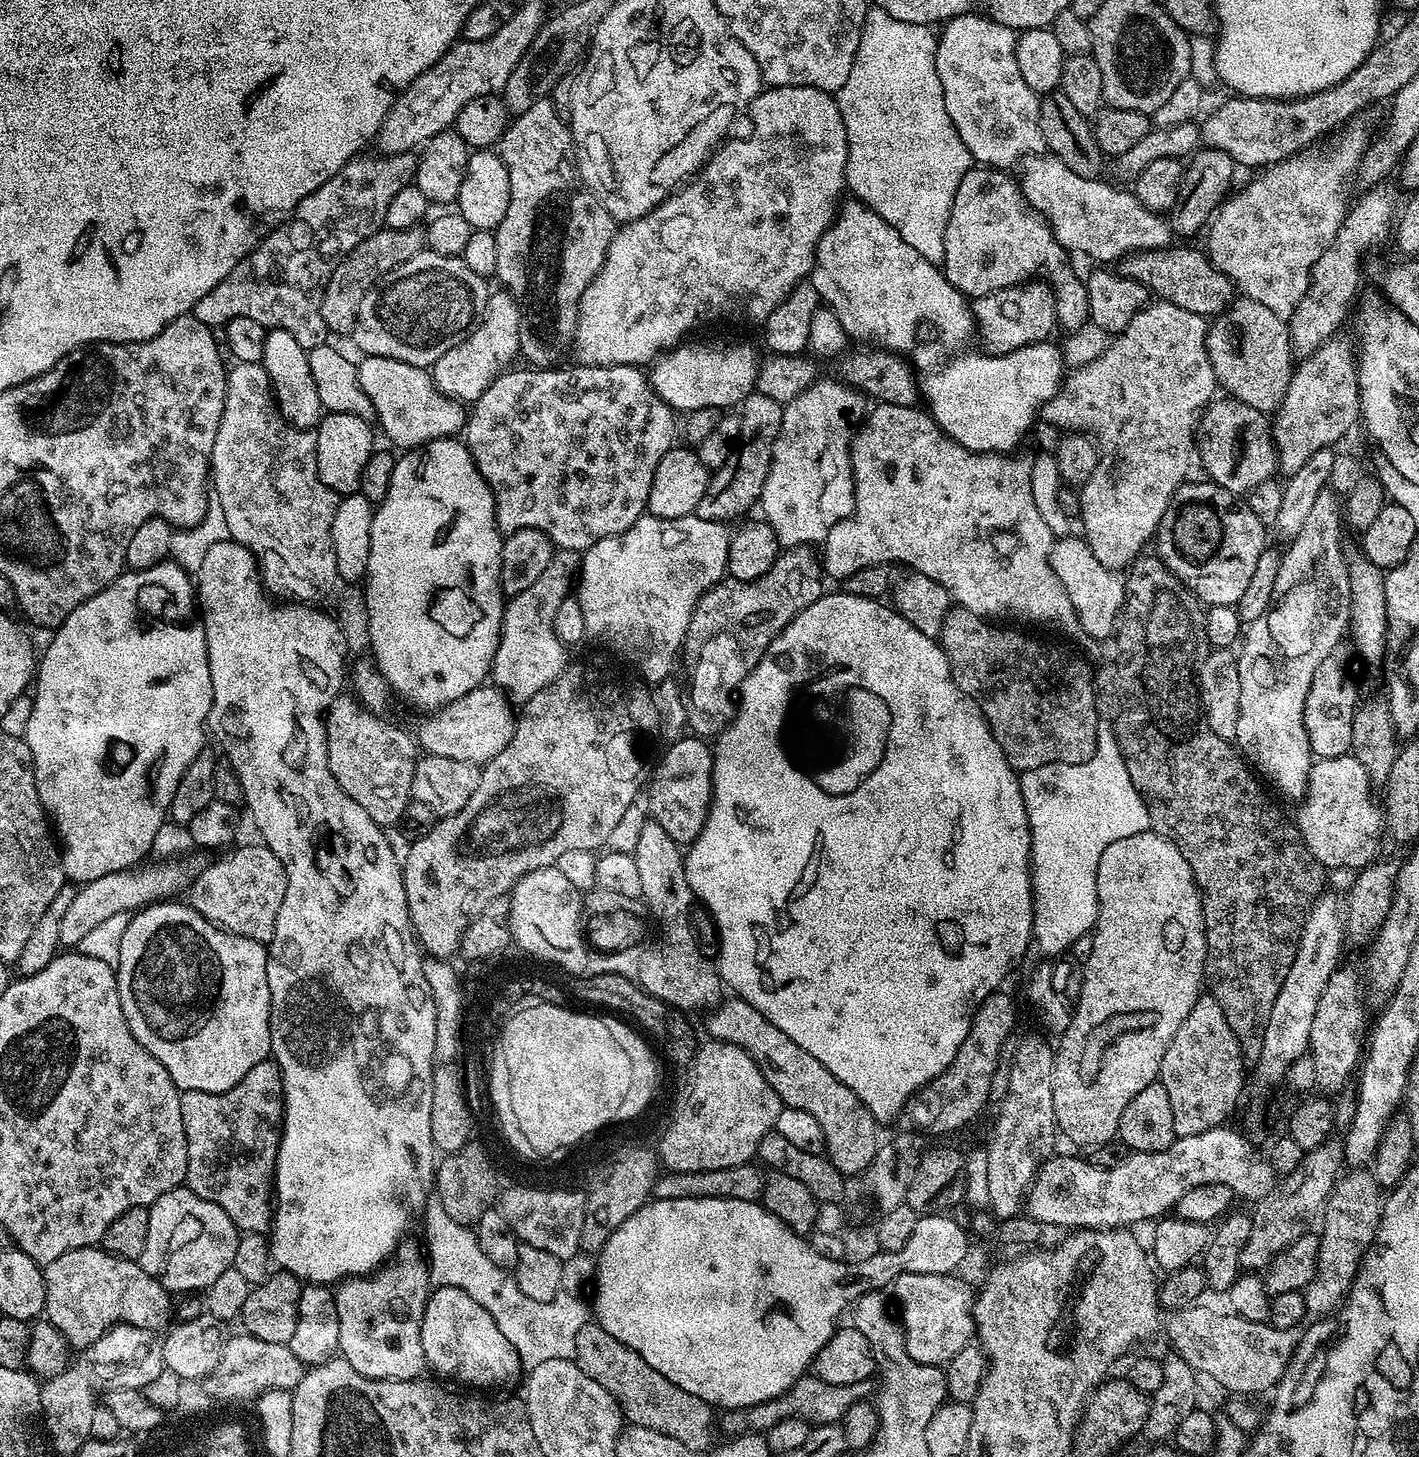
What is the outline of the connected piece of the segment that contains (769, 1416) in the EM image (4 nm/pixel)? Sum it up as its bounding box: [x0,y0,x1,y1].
[718,1374,874,1437]

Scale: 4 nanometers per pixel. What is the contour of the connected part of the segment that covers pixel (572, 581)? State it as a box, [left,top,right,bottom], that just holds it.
[490,548,581,702]

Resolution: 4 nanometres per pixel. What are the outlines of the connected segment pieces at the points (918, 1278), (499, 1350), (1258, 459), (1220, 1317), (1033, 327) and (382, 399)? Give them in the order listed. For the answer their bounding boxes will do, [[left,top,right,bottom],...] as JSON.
[[894,1273,976,1365],[422,1288,522,1390],[1194,398,1278,494],[1168,1306,1297,1394],[971,278,1056,354],[356,356,466,450]]

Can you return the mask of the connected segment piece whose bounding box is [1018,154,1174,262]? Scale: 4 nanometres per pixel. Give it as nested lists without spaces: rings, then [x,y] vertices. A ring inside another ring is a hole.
[[[1037,154],[1027,157],[1023,161],[1024,173],[1018,176],[1020,193],[1028,206],[1039,216],[1043,216],[1056,241],[1063,246],[1069,254],[1081,252],[1092,260],[1119,261],[1121,257],[1132,252],[1153,251],[1156,248],[1166,248],[1173,243],[1174,233],[1172,225],[1159,212],[1151,212],[1131,191],[1119,192],[1116,188],[1104,184],[1103,179],[1091,180],[1082,178],[1082,174],[1074,174],[1066,162],[1051,154]]]

